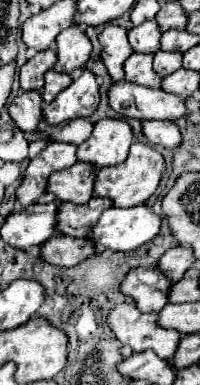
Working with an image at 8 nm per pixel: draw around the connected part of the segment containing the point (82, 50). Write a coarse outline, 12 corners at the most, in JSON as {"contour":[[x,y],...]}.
{"contour":[[80,27],[56,37],[58,73],[86,65],[92,45]]}

